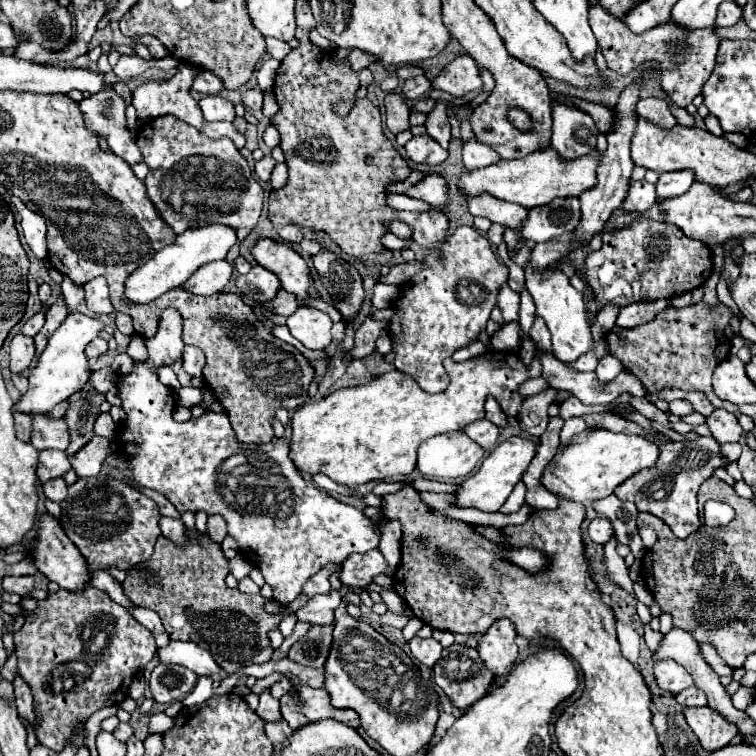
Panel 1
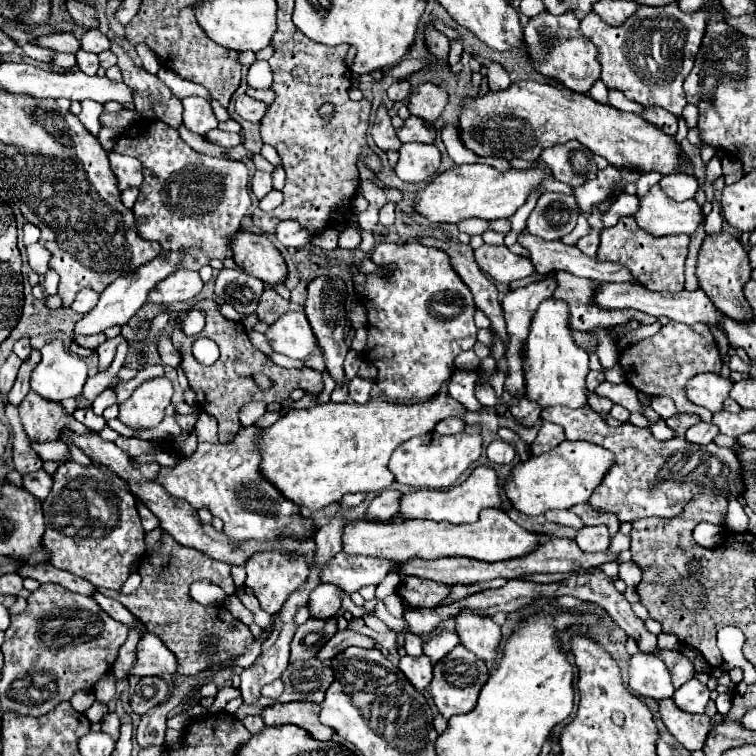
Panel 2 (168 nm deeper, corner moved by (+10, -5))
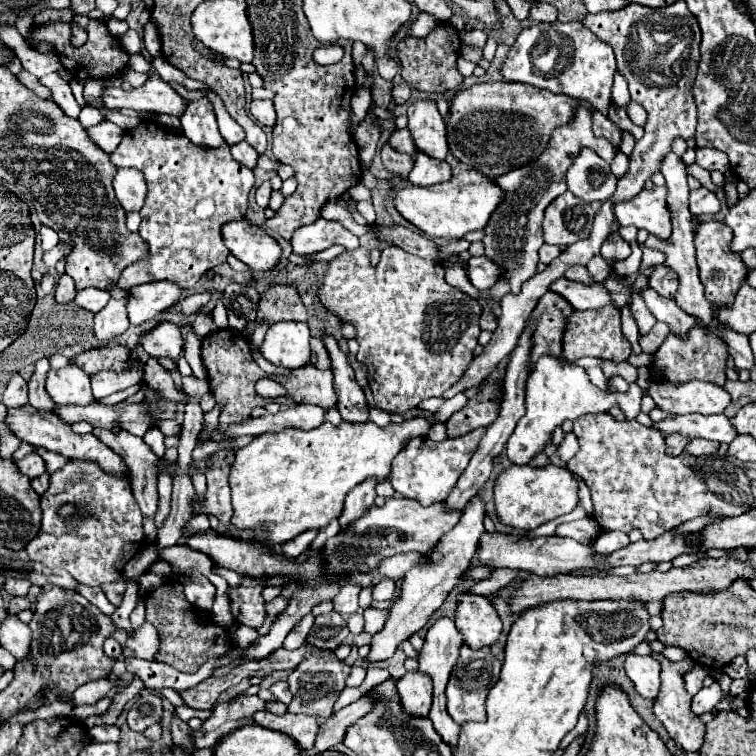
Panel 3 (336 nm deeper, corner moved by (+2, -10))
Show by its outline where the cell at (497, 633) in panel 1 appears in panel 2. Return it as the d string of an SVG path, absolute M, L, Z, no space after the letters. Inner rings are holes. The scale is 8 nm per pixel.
M460 610L456 618L456 632L460 644L464 644L476 658L492 662L500 644L500 626L490 616L474 614L472 610Z

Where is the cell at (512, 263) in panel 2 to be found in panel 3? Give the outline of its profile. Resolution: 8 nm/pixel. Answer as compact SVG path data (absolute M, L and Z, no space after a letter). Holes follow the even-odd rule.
M484 255L468 259L468 279L480 291L486 291L486 289L494 287L496 281L500 281L504 275L506 275L504 265L492 261Z

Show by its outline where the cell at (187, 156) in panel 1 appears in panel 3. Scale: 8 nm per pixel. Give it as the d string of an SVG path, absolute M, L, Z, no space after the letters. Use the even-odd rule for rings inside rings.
M142 121L138 127L124 133L124 139L118 145L118 149L114 153L110 153L110 161L116 167L140 169L146 177L146 183L148 183L146 203L140 209L140 215L142 215L140 237L148 243L150 255L146 257L146 263L134 263L132 267L128 267L122 273L122 283L118 283L118 287L132 289L142 283L168 279L174 283L182 283L182 287L186 287L186 289L192 289L208 269L226 261L230 251L224 245L220 229L228 221L244 219L246 209L248 209L248 195L254 187L252 169L234 161L228 145L224 145L220 149L204 151L204 149L198 149L180 131L170 131L154 121Z

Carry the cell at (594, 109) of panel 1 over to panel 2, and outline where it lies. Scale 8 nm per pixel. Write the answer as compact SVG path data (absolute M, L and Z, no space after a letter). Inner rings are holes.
M532 80L514 82L506 90L488 90L482 96L474 94L462 100L458 132L462 144L476 156L484 158L526 158L534 162L540 158L544 148L566 144L570 140L578 140L582 146L598 156L604 156L614 166L638 168L644 174L652 170L672 174L678 170L680 158L686 158L672 136L666 136L638 114L598 104L590 96L568 88Z

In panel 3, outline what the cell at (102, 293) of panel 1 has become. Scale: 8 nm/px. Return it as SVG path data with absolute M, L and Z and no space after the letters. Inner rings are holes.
M88 287L86 291L80 291L76 293L76 299L74 303L86 311L92 311L92 313L98 313L106 303L110 301L110 293L104 291L104 289L92 289Z

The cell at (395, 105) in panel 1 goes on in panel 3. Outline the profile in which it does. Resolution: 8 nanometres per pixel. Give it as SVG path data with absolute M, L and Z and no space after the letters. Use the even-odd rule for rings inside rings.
M386 143L380 151L382 155L382 161L384 161L384 167L394 173L394 175L402 175L404 179L408 177L412 165L414 165L414 157L412 155L406 155L406 153L400 153L400 151L394 151L390 149L390 143Z

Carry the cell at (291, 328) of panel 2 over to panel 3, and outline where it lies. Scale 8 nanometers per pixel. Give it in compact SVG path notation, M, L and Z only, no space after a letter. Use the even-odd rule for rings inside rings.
M296 321L274 323L268 329L260 351L274 365L288 369L304 367L312 355L310 329L306 323Z

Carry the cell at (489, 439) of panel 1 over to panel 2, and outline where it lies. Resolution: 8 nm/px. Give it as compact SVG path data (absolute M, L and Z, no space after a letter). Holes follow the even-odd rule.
M446 418L444 422L438 422L438 426L434 426L434 432L438 434L458 434L464 430L464 422L460 418Z

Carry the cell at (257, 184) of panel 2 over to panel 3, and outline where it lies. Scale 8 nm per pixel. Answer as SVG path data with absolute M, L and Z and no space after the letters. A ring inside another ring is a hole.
M264 181L264 183L256 189L256 203L258 203L262 209L268 207L270 195L272 195L272 185L270 185L270 181Z

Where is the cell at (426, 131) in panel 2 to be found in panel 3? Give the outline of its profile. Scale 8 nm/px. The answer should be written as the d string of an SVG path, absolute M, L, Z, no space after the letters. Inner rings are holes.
M396 129L392 135L390 135L390 141L388 141L396 151L400 153L410 153L410 155L416 155L416 145L412 141L412 133L406 131L406 129Z

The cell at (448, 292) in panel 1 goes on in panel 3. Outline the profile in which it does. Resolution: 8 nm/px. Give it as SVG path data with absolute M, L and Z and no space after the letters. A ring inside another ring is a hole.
M396 245L384 247L380 263L372 267L368 251L360 247L358 251L356 249L344 251L340 257L330 261L326 277L320 283L318 289L320 303L330 313L338 315L344 323L350 321L356 325L356 339L360 343L356 359L368 369L370 391L376 407L388 413L402 415L418 407L424 399L442 397L446 389L458 383L458 379L464 375L470 361L474 359L474 347L478 345L478 335L480 335L478 319L482 307L478 305L476 299L448 285L444 275L446 271L442 263L410 255L408 251Z

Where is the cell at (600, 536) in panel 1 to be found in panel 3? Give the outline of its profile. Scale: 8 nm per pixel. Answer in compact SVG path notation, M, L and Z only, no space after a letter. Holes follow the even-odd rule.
M602 531L602 533L598 535L598 539L594 541L592 549L594 549L596 553L608 555L608 553L614 553L614 551L626 547L626 543L630 543L626 533L622 533L622 531Z

